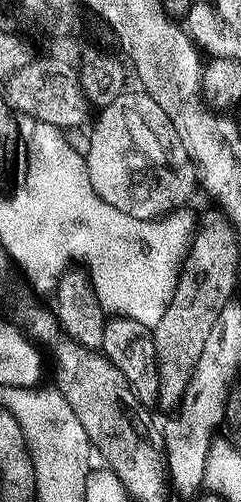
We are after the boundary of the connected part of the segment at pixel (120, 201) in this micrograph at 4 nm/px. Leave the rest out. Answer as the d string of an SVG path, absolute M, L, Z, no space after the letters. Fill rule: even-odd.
M126 91L114 103L103 106L99 110L100 118L92 129L92 138L86 148L88 174L94 191L110 207L118 207L126 215L143 221L163 219L177 211L183 210L184 205L192 197L192 192L198 189L198 170L190 159L186 147L182 147L182 139L178 139L178 131L174 131L174 123L166 119L166 111L150 99L143 91Z

